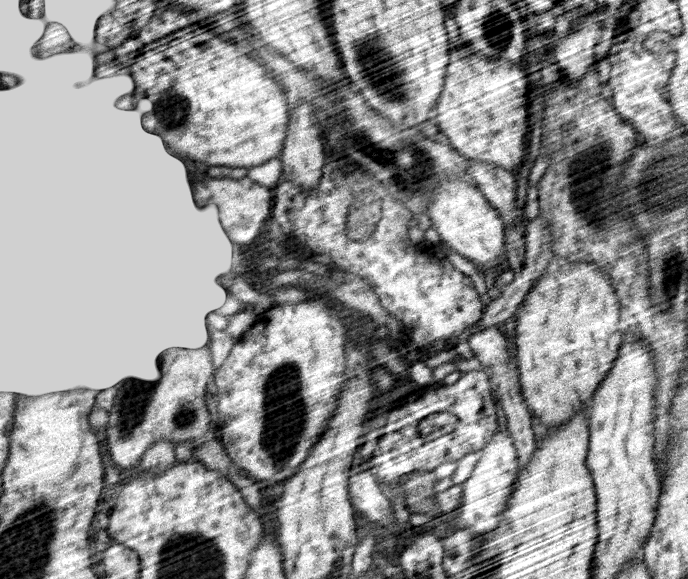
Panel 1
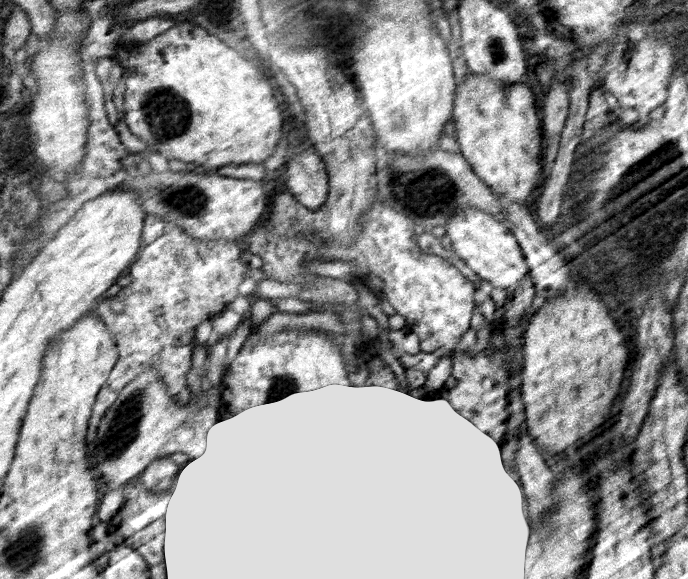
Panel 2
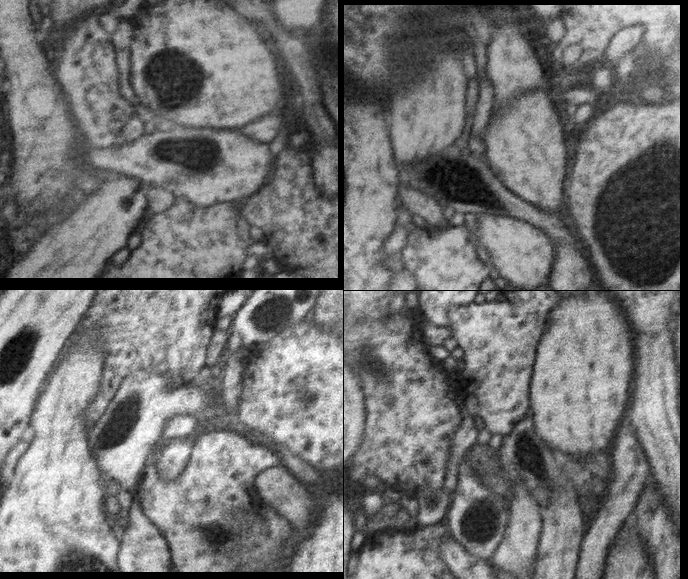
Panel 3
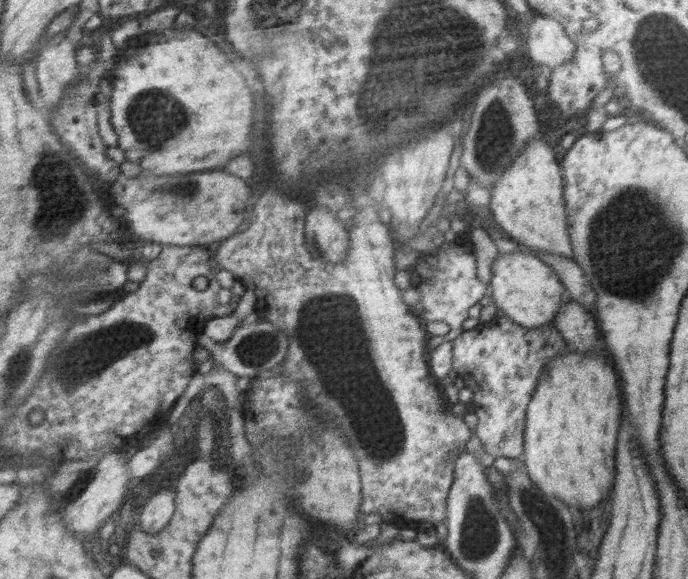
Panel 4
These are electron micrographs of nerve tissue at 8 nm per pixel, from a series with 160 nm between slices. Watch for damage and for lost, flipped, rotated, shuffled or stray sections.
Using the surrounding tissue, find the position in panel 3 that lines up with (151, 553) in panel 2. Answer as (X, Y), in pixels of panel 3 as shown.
(166, 519)

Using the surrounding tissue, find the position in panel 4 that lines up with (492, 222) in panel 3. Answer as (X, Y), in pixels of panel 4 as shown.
(482, 242)

